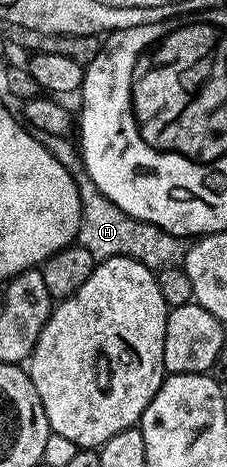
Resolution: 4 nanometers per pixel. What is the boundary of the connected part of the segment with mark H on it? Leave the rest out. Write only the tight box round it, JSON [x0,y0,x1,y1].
[29,126,187,271]

